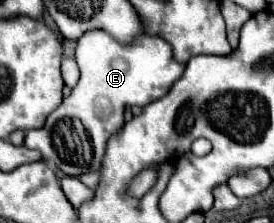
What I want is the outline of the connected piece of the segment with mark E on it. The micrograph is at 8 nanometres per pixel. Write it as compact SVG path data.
M88 31L78 39L76 63L80 67L80 81L70 97L48 115L42 129L28 131L24 139L28 149L40 151L44 161L56 163L70 177L100 171L108 139L124 125L124 109L130 105L148 105L164 97L186 67L174 59L172 45L160 37L140 35L132 45L122 47L104 31Z

